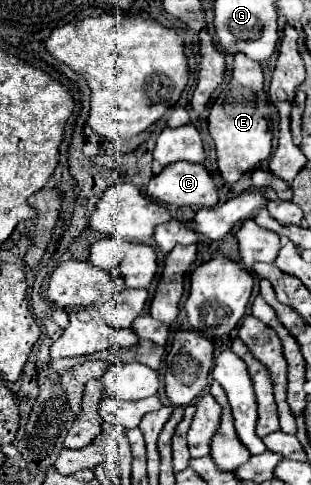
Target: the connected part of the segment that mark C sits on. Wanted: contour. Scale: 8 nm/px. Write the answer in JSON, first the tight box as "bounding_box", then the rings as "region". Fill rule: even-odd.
{"bounding_box":[147,161,219,207],"region":[[[186,161],[167,165],[159,175],[153,175],[147,195],[177,207],[213,207],[219,199],[209,171],[202,164]]]}

